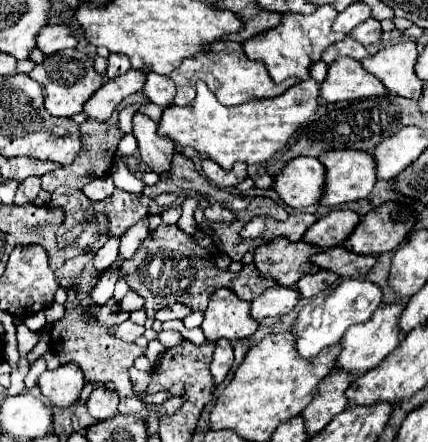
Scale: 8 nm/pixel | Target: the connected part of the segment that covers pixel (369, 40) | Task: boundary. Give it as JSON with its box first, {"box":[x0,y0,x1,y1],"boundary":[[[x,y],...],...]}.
{"box":[350,18,382,46],"boundary":[[[368,18],[366,22],[362,22],[360,26],[354,28],[354,32],[350,34],[354,40],[358,40],[362,46],[372,46],[378,44],[382,40],[382,28],[380,22],[374,18]]]}

